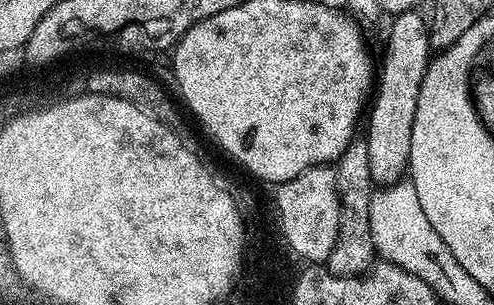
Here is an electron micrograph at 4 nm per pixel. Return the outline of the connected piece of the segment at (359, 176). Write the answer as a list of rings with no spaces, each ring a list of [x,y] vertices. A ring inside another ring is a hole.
[[[354,137],[334,167],[337,193],[340,195],[341,202],[340,226],[337,228],[336,242],[333,244],[325,267],[337,276],[364,275],[373,266],[377,256],[370,228],[370,200],[375,185],[371,178],[370,154],[367,152],[366,142],[366,137]]]

